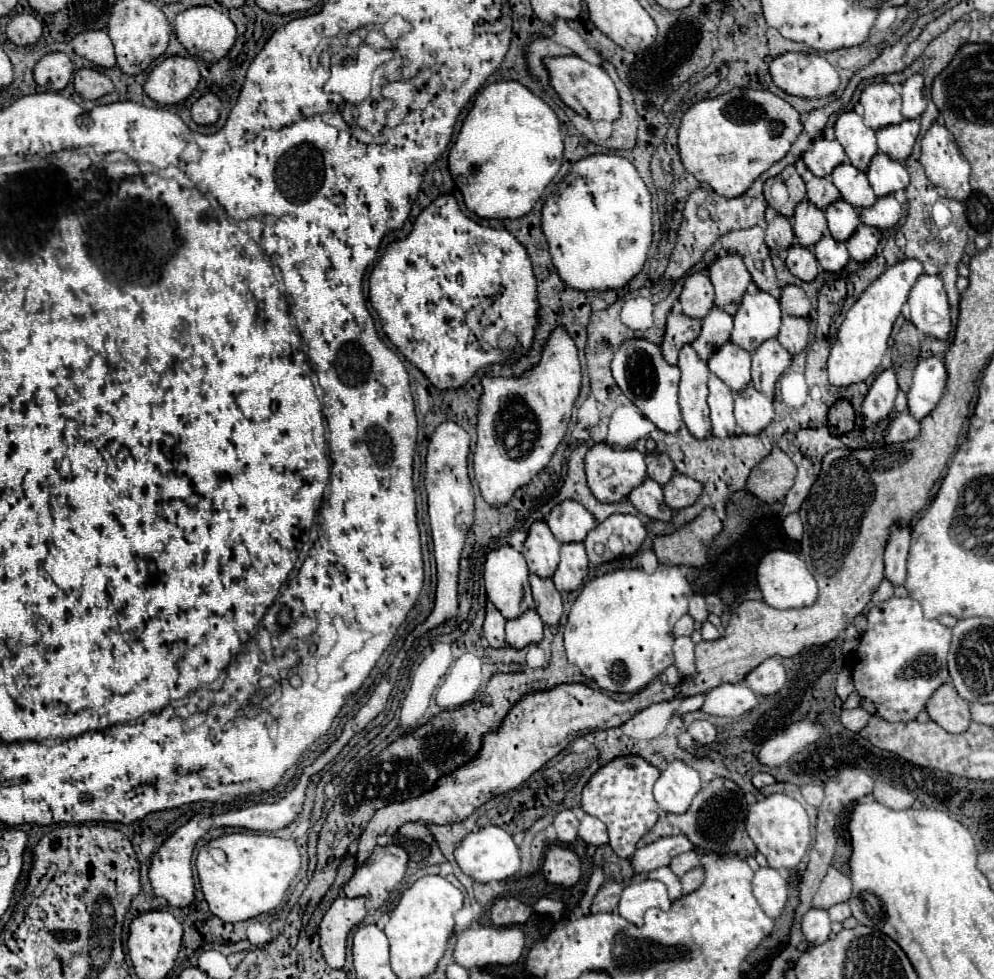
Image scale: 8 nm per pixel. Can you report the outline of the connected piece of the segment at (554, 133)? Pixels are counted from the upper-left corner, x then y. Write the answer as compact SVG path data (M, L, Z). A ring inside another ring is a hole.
M519 81L489 83L479 91L449 151L449 171L469 211L483 219L527 215L563 161L563 137L555 111Z

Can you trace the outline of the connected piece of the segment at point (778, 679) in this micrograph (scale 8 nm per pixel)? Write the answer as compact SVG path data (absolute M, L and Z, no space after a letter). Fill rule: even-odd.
M771 657L763 663L759 663L751 673L747 673L747 677L743 679L743 683L755 693L755 695L773 695L777 693L783 683L785 683L787 675L785 669L781 665L779 659Z

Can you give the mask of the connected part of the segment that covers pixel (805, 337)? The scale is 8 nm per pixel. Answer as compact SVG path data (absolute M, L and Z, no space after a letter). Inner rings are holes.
M785 315L777 339L791 355L801 353L807 347L807 341L809 341L809 323L807 323L807 319Z

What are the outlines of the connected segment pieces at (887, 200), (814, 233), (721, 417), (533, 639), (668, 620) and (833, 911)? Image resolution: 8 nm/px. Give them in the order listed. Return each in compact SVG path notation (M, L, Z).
M893 195L877 199L877 203L869 209L857 209L857 215L863 225L871 225L877 229L889 229L897 225L901 217L901 205Z
M805 199L795 207L793 229L799 245L813 247L815 241L819 241L819 237L823 237L827 231L825 213Z
M709 377L709 409L715 437L735 435L735 417L733 417L733 395L731 389L717 377Z
M529 609L521 617L507 621L505 631L507 631L507 645L511 645L513 649L523 649L543 639L543 621L535 613L535 609Z
M659 565L651 575L643 569L617 569L613 573L595 577L593 581L585 583L569 611L569 619L563 631L569 663L579 667L587 679L595 681L605 691L637 693L645 689L655 677L673 665L673 625L687 613L691 595L693 591L687 579L681 575L679 567L673 565Z
M837 903L829 909L829 917L831 921L845 921L847 917L851 917L851 909L849 909L849 903Z

